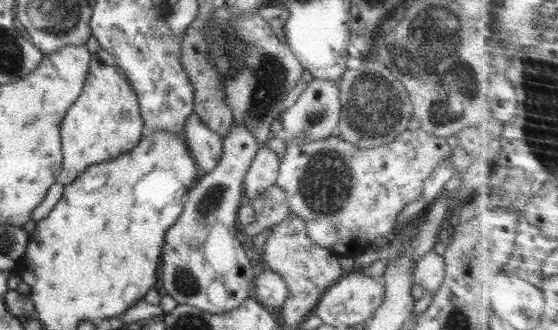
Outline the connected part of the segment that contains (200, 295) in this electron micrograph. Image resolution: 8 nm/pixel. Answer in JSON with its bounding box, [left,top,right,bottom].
[159,122,261,313]

